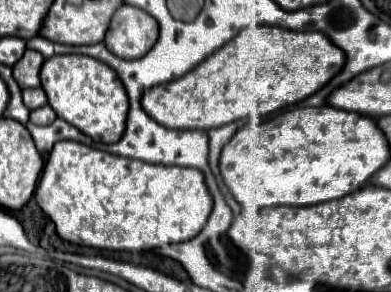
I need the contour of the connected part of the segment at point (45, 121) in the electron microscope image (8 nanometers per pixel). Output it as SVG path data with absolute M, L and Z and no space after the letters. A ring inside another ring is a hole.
M45 105L45 107L41 107L41 109L35 109L35 111L31 111L31 115L29 115L29 121L31 121L33 125L51 125L55 119L57 119L57 115L55 115L55 111L53 111L49 105Z

